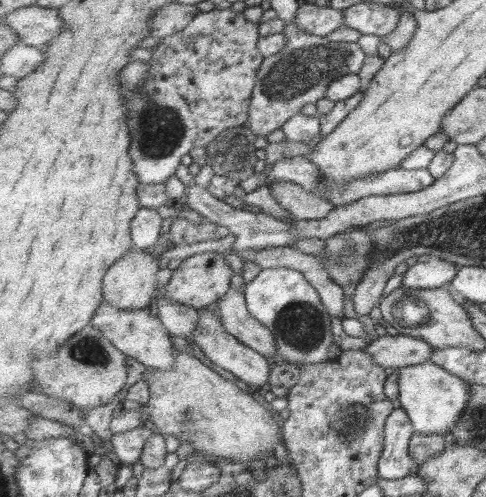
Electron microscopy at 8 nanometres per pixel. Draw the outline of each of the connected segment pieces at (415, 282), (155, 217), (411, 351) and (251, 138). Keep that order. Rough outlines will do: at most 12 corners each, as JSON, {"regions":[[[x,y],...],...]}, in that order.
{"regions":[[[410,262],[404,288],[435,289],[457,276],[456,264]],[[141,207],[132,220],[134,246],[146,251],[163,230],[155,209]],[[382,335],[362,351],[384,368],[432,360],[434,346],[409,335]],[[247,126],[225,130],[206,148],[214,174],[235,182],[265,169]]]}

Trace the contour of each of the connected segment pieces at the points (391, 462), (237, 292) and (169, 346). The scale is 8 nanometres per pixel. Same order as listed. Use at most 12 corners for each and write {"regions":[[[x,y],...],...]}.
{"regions":[[[402,408],[388,416],[381,478],[418,474],[409,452],[415,432]],[[246,286],[215,304],[229,334],[270,358],[268,326],[248,309]],[[104,300],[96,326],[143,365],[172,369],[176,350],[158,315]]]}

